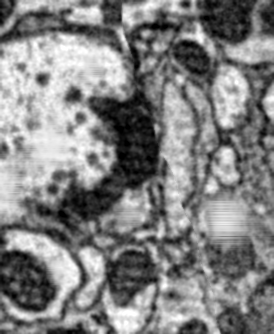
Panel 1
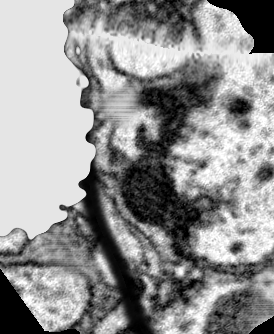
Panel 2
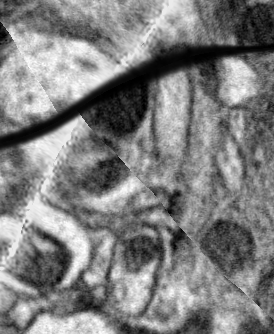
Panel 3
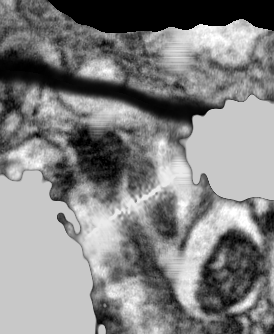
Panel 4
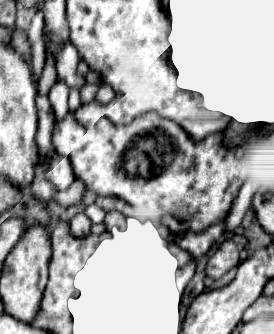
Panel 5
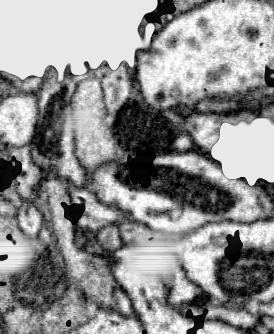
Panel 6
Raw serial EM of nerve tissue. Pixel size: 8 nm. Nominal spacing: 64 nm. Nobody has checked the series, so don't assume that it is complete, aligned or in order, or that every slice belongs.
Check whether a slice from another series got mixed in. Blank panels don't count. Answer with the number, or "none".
5

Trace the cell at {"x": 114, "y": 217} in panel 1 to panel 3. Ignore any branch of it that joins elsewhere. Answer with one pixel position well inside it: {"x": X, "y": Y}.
{"x": 151, "y": 174}

